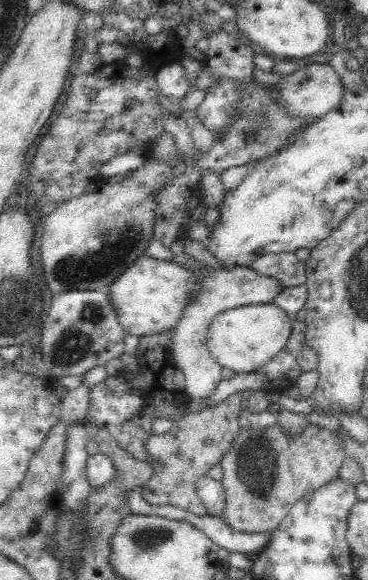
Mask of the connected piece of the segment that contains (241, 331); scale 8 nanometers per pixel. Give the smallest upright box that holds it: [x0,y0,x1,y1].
[207,302,291,373]

